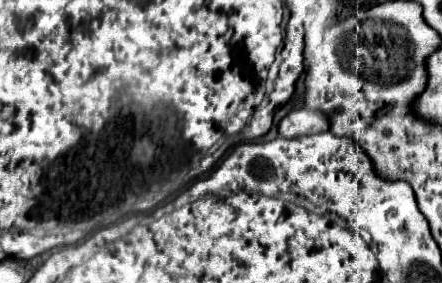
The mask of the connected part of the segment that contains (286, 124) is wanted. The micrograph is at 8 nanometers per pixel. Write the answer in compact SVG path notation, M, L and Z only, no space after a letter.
M309 108L291 110L279 124L279 134L285 138L301 136L301 134L319 134L329 130L329 120L323 112L315 112Z

